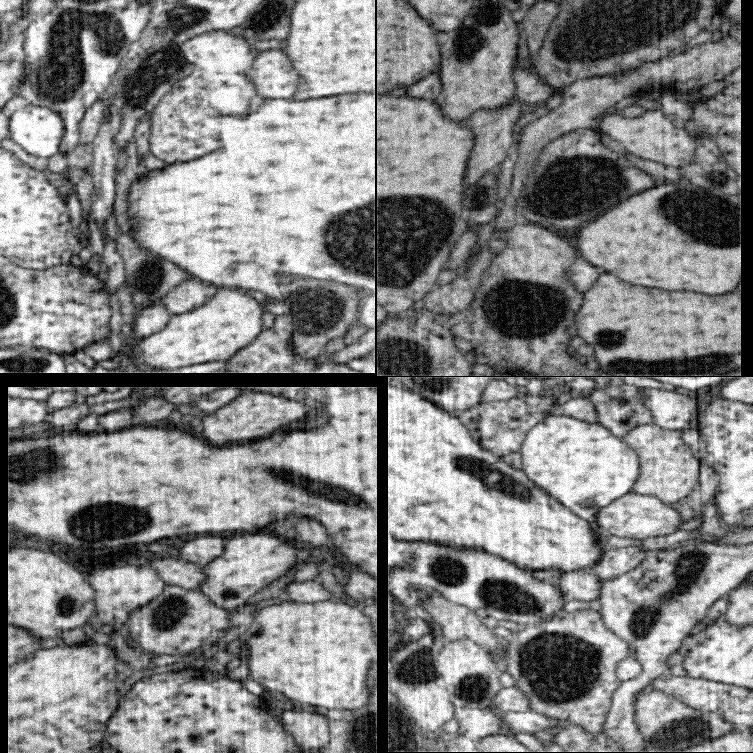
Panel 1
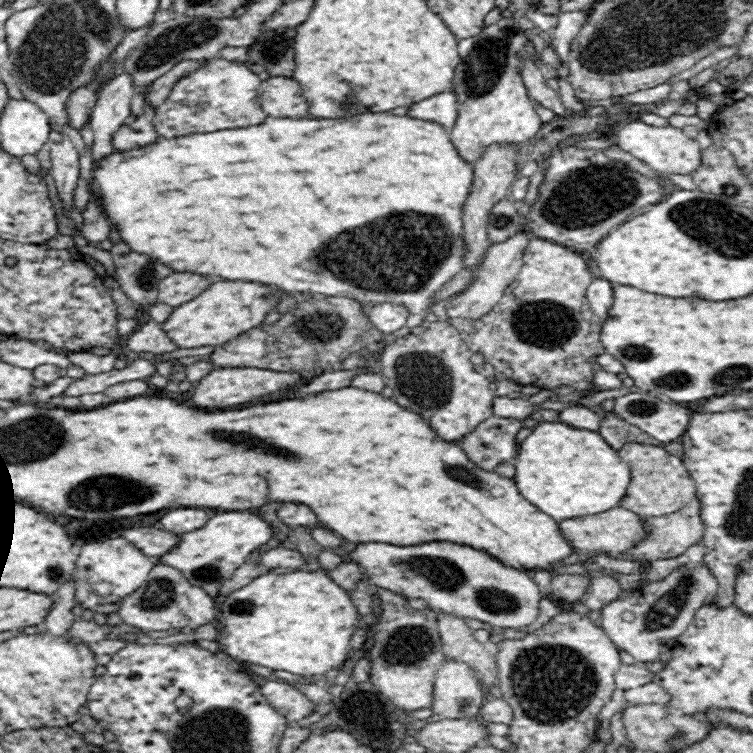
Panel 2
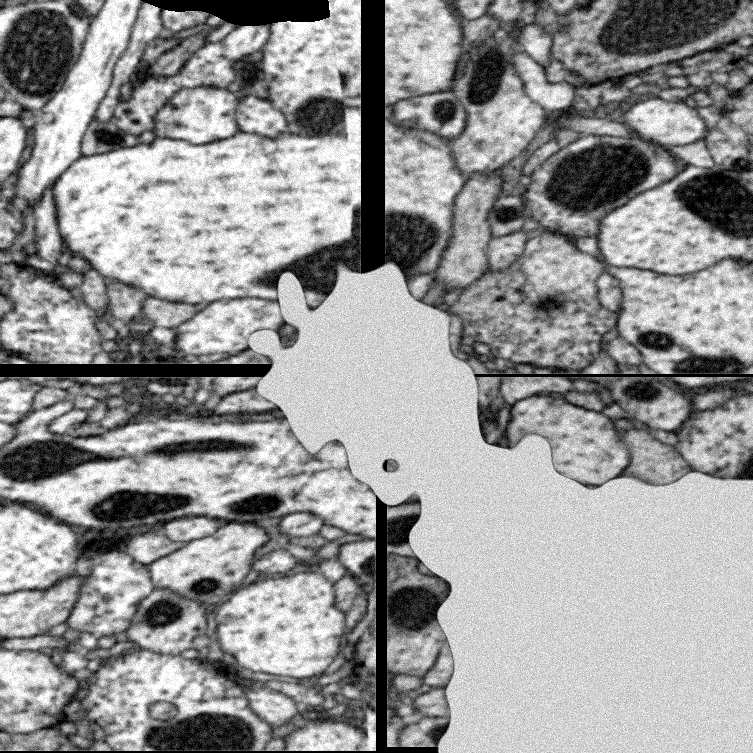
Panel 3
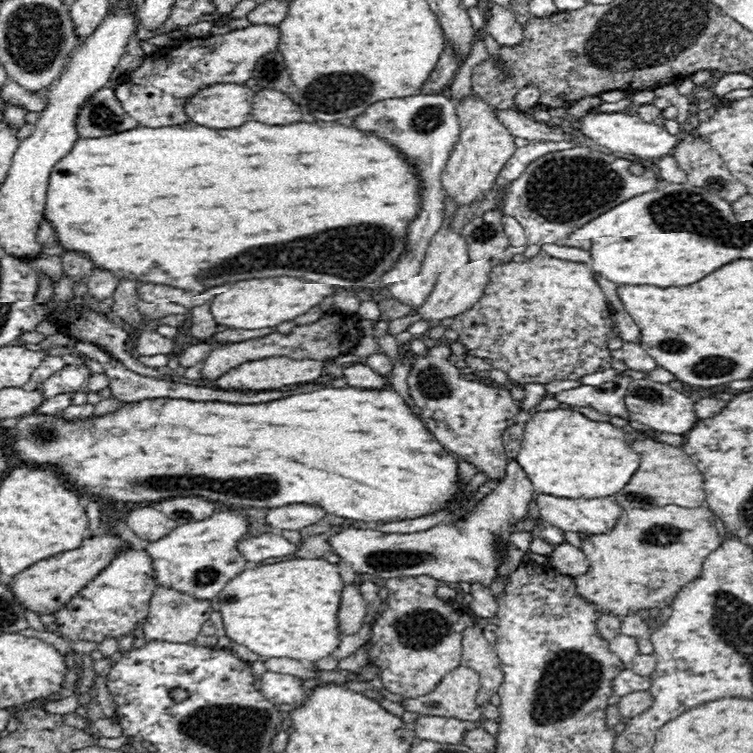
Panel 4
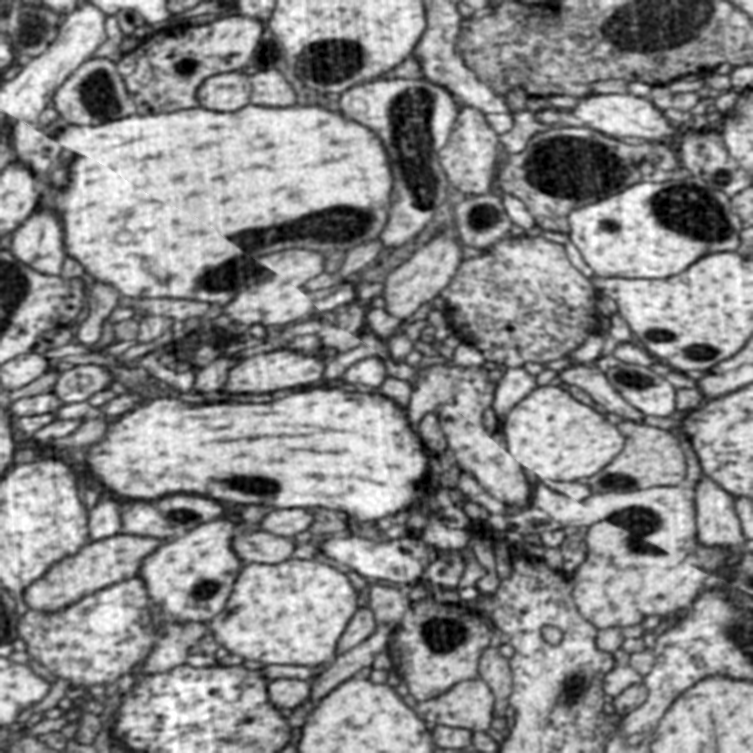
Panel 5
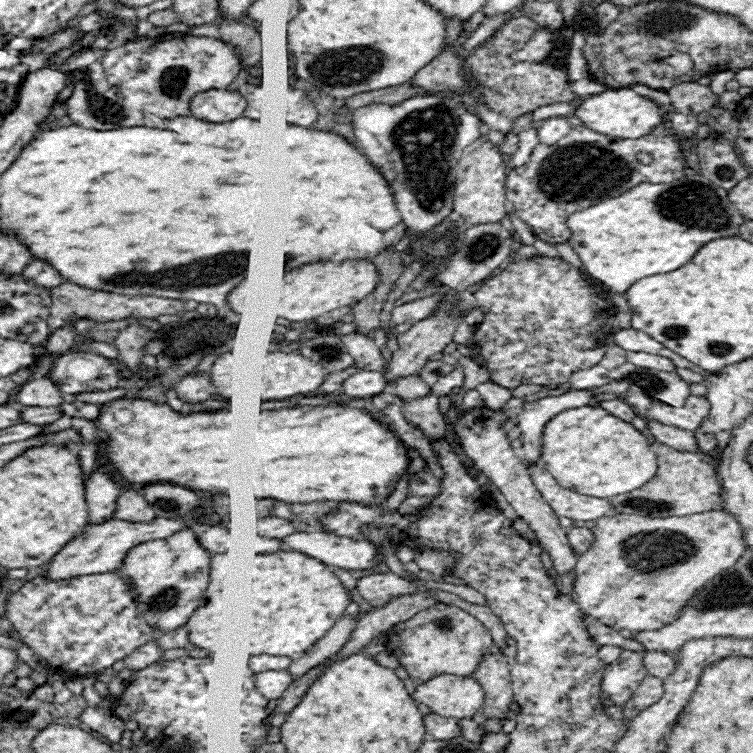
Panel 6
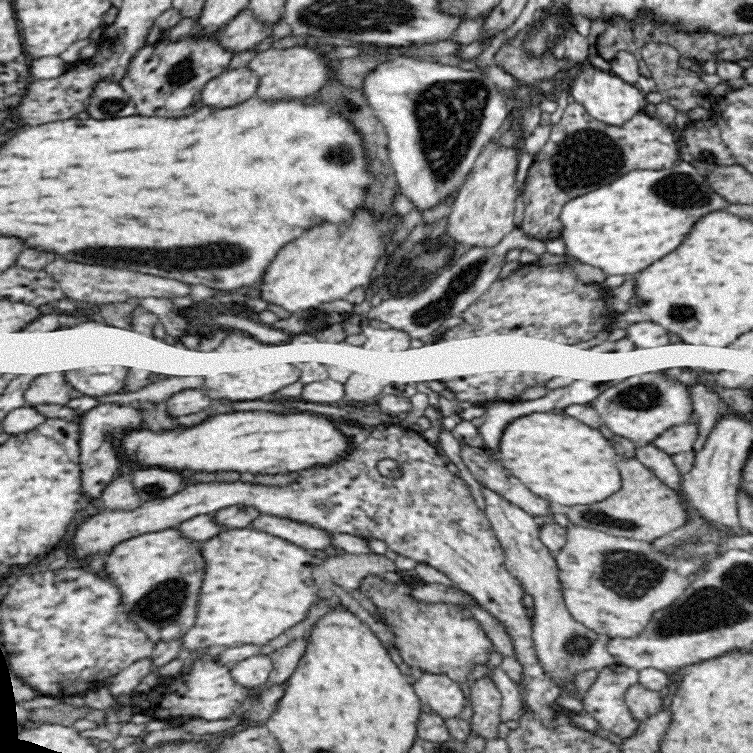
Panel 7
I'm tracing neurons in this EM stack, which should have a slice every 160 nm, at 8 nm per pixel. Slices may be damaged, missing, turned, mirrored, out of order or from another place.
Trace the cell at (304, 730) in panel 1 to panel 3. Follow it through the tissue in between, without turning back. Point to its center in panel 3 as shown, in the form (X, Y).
(277, 709)

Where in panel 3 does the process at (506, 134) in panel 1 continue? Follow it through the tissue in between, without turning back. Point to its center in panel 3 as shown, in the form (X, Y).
(465, 263)

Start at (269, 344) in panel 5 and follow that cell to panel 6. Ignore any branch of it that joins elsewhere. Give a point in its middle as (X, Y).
(367, 357)

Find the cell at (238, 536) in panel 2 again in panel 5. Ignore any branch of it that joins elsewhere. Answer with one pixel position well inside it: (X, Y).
(193, 577)

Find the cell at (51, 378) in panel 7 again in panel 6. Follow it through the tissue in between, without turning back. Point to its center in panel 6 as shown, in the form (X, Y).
(42, 394)

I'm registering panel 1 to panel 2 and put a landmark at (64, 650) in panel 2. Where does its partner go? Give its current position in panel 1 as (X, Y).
(78, 674)

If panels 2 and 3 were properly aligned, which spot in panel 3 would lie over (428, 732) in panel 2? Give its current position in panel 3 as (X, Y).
(435, 702)

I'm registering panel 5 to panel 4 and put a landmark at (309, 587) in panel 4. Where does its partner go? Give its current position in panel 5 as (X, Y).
(324, 596)

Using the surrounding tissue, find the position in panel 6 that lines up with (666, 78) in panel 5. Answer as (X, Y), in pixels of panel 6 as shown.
(670, 81)

